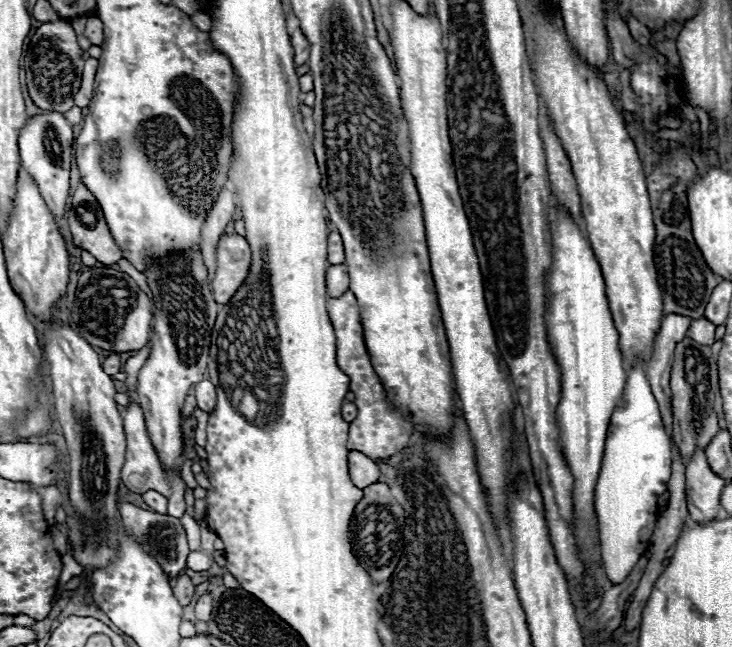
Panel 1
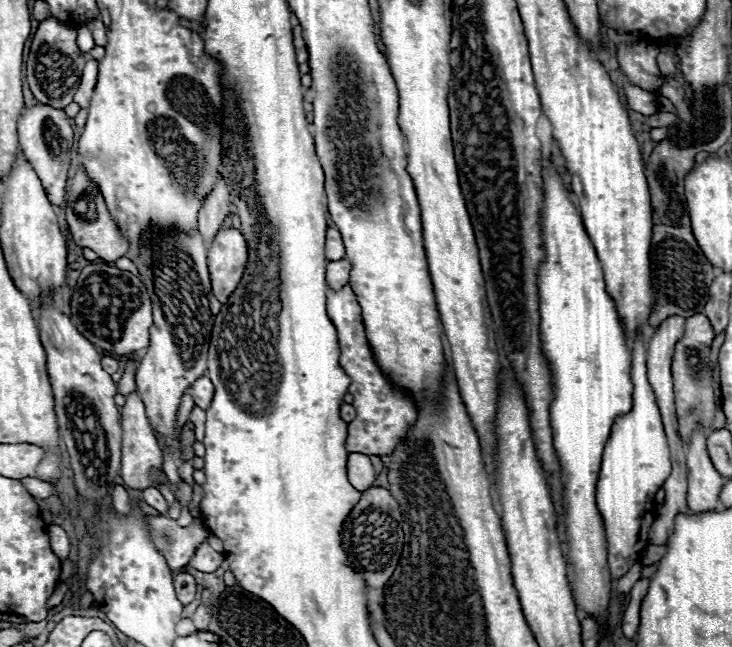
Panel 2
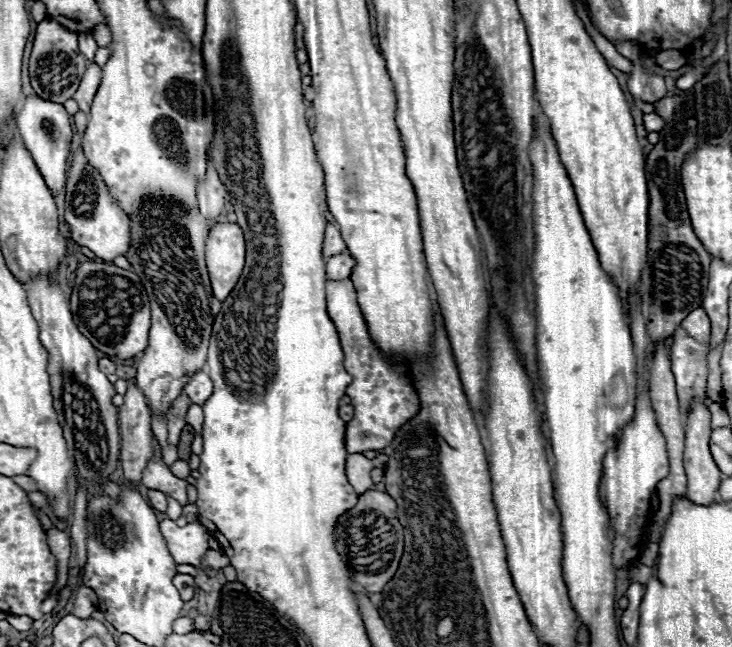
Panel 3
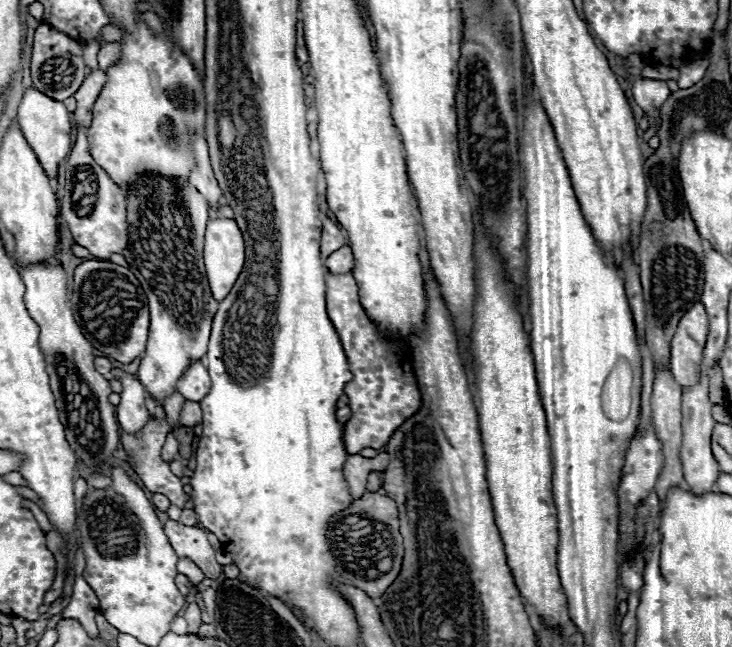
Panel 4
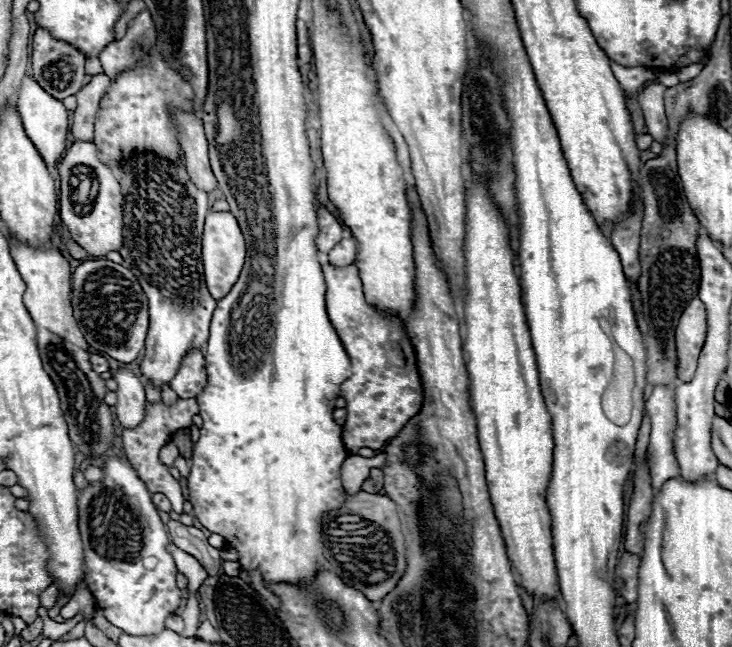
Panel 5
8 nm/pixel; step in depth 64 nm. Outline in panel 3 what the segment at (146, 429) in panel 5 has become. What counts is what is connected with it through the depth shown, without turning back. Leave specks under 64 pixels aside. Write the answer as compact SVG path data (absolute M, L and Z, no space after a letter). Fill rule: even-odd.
M190 404L188 412L186 412L186 424L190 424L190 426L200 434L200 432L202 432L202 422L204 422L202 406L198 406L198 404ZM154 438L154 456L148 460L144 474L142 474L142 484L150 490L160 490L166 496L172 496L174 500L178 500L182 506L186 506L186 486L188 482L182 478L176 478L168 466L162 460L162 448L158 444L158 440Z

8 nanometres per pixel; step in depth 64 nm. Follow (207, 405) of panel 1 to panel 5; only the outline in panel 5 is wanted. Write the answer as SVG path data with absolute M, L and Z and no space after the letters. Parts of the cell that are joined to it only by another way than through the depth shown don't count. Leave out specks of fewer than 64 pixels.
M190 350L176 372L176 376L170 380L172 390L180 398L196 398L200 390L206 386L206 370L204 370L204 356L202 350Z

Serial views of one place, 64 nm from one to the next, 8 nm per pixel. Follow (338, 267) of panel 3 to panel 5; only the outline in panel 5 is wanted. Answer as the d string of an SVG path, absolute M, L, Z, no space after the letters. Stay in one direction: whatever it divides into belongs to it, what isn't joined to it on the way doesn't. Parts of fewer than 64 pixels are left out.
M342 238L330 252L328 252L328 260L336 266L348 266L356 260L356 248L358 242L354 238Z

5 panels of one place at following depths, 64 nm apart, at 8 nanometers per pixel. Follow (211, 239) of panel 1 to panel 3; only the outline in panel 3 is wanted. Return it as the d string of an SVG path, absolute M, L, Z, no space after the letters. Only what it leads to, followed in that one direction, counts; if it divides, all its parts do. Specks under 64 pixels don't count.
M206 164L206 174L204 178L196 184L198 190L198 200L200 200L200 210L202 214L210 220L208 226L216 224L216 216L224 212L224 198L226 198L226 190L222 186L222 182L218 180L216 170L212 168L212 164Z

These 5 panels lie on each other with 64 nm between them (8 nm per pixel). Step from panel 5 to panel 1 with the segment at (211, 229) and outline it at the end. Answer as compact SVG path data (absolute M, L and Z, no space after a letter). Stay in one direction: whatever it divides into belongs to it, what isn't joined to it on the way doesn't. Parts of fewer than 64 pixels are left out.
M222 234L216 248L216 274L212 290L218 304L230 302L250 270L250 246L240 234Z

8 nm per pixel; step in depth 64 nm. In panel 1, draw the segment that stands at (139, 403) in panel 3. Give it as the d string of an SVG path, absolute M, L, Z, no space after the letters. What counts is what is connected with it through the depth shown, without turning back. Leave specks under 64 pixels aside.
M130 402L124 412L126 432L126 462L122 468L122 482L128 490L140 494L140 482L144 490L156 490L170 498L170 486L158 454L150 442L144 414L138 402Z

